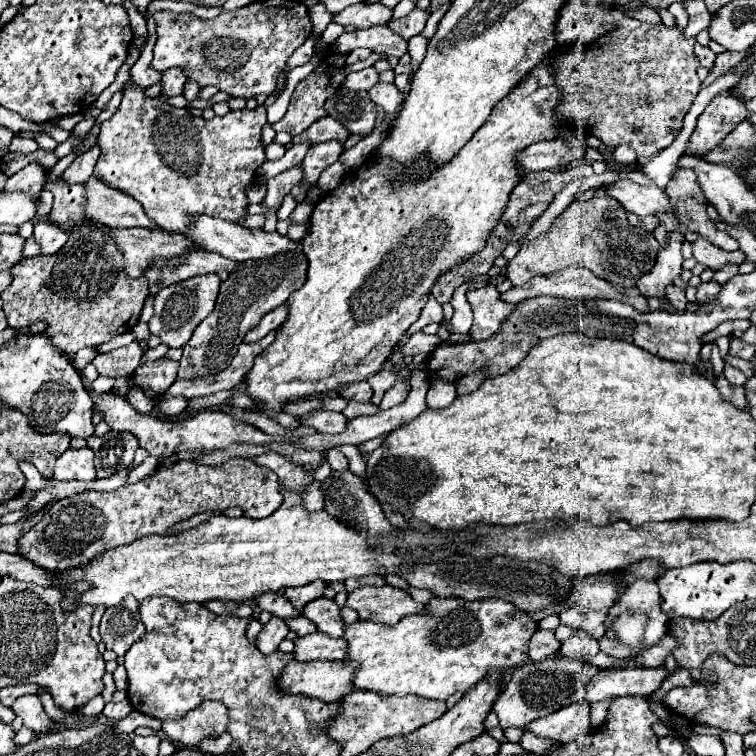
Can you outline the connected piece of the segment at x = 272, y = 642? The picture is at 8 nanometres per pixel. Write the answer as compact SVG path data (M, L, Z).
M273 616L273 618L263 626L263 630L257 634L255 646L257 646L263 654L271 654L271 652L277 650L279 642L287 636L287 632L289 632L289 628L285 626L285 622L283 622L281 618L275 618L275 616Z

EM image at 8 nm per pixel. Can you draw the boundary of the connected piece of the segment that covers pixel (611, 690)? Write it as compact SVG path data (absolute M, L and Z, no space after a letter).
M665 666L659 668L609 668L601 670L591 684L587 684L587 700L615 700L627 694L639 694L649 698L657 692L663 680L669 676Z

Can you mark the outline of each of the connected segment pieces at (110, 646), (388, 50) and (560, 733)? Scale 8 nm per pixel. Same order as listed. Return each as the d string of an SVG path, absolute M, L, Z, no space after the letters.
M127 596L123 604L107 608L99 628L101 628L101 640L105 642L107 650L113 650L117 656L125 656L131 644L145 634L137 600L133 596Z
M375 26L375 28L367 28L367 30L355 30L355 32L343 32L333 44L331 48L347 54L355 48L371 48L373 52L381 52L387 56L403 56L407 54L407 40L401 38L399 34L391 32L391 28L387 26Z
M575 702L551 716L533 720L527 730L539 738L549 738L559 744L573 742L577 736L585 734L589 728L589 702Z

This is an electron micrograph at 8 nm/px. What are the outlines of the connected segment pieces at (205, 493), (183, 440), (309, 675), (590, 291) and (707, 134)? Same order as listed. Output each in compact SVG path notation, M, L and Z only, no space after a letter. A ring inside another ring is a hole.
M233 458L219 466L179 460L169 466L159 466L151 476L113 492L85 490L57 500L41 522L21 536L19 552L41 568L63 572L83 568L105 550L131 544L141 536L167 534L171 526L193 514L223 512L231 506L239 506L249 518L267 518L279 508L281 500L277 474L251 460ZM97 546L101 552L97 552Z
M109 392L109 394L101 394L97 398L97 412L103 412L111 430L131 432L133 436L137 436L139 446L145 448L151 456L157 456L157 458L169 458L179 450L195 450L195 448L197 450L217 450L217 448L227 448L231 444L255 444L255 446L265 446L265 448L285 456L293 464L315 472L327 456L327 452L307 450L307 448L303 448L295 442L283 440L281 436L267 436L259 428L255 428L251 424L245 424L245 422L237 422L221 410L201 410L201 412L189 414L187 418L183 418L179 422L171 422L171 420L161 420L155 414L141 414L125 398L115 396L115 394Z
M291 660L277 678L277 688L285 694L303 694L323 702L337 702L339 698L355 692L355 668L357 664L345 664L345 660L305 664Z
M563 268L559 272L553 274L543 274L543 276L535 276L531 278L527 284L510 288L507 292L501 294L501 298L513 304L519 304L527 298L537 298L537 296L557 296L557 298L611 298L611 300L619 300L623 304L633 306L637 312L647 312L647 300L643 298L641 302L641 292L637 288L623 288L617 284L609 284L607 280L597 278L593 272L589 272L587 268Z
M725 90L719 92L705 112L699 116L697 126L691 134L687 154L705 154L715 148L739 122L748 118L748 111L741 96Z

